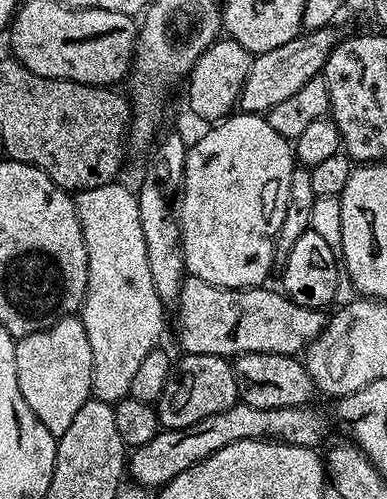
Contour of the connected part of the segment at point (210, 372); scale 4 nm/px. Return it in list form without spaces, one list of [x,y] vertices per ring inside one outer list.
[[[185,353],[182,358],[182,361],[178,360],[174,364],[167,387],[163,387],[155,403],[161,429],[191,427],[191,423],[199,423],[199,419],[207,419],[207,415],[219,415],[219,411],[227,411],[227,407],[239,401],[237,376],[226,358],[194,353]]]

